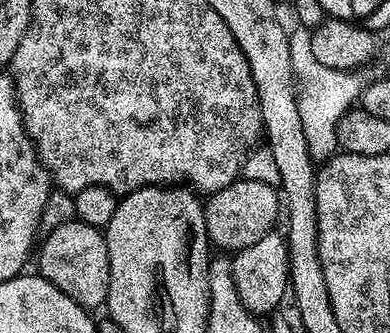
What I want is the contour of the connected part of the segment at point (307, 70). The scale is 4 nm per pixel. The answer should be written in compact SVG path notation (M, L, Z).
M298 24L293 28L288 31L288 50L291 51L293 75L297 81L295 99L299 106L299 118L306 137L308 156L315 164L322 164L338 153L338 120L360 99L363 80L360 80L358 73L332 70L323 62L316 61L312 53L312 29Z

